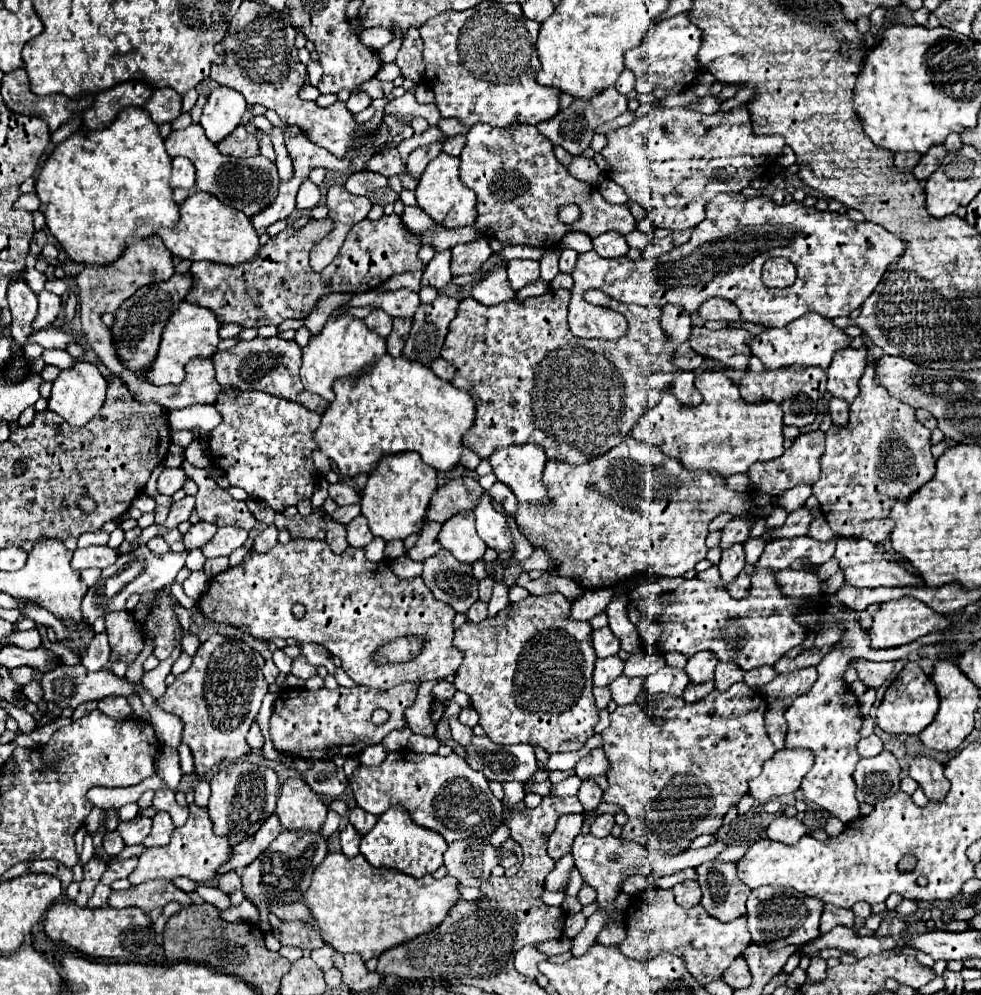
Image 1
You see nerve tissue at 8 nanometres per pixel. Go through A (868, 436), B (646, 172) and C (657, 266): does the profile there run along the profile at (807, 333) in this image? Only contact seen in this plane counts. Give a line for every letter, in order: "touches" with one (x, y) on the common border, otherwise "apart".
A: apart
B: apart
C: touches (800, 317)

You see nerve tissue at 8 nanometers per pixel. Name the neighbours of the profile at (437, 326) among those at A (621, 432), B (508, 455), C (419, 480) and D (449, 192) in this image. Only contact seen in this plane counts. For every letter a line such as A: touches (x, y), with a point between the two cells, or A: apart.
A: touches (448, 329)
B: apart
C: apart
D: apart

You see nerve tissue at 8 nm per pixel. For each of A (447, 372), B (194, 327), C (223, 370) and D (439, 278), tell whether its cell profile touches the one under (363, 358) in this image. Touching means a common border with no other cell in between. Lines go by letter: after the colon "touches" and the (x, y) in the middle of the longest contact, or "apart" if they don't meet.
A: apart
B: apart
C: touches (303, 384)
D: apart

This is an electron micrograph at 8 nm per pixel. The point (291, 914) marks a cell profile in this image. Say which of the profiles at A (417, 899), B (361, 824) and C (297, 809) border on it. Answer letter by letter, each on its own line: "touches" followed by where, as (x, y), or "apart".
A: touches (309, 911)
B: apart
C: apart

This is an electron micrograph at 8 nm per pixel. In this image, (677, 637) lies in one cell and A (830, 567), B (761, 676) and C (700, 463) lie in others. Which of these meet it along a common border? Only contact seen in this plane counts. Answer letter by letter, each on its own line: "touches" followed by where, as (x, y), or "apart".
A: touches (825, 561)
B: touches (759, 667)
C: apart

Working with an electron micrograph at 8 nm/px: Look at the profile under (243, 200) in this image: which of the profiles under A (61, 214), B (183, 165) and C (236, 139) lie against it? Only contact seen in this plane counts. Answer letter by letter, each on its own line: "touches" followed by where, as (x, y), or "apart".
A: touches (167, 150)
B: touches (193, 165)
C: touches (234, 156)

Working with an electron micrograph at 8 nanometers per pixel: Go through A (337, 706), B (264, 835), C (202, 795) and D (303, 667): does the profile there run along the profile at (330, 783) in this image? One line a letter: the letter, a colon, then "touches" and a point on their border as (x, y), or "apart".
A: touches (321, 759)
B: apart
C: apart
D: apart

